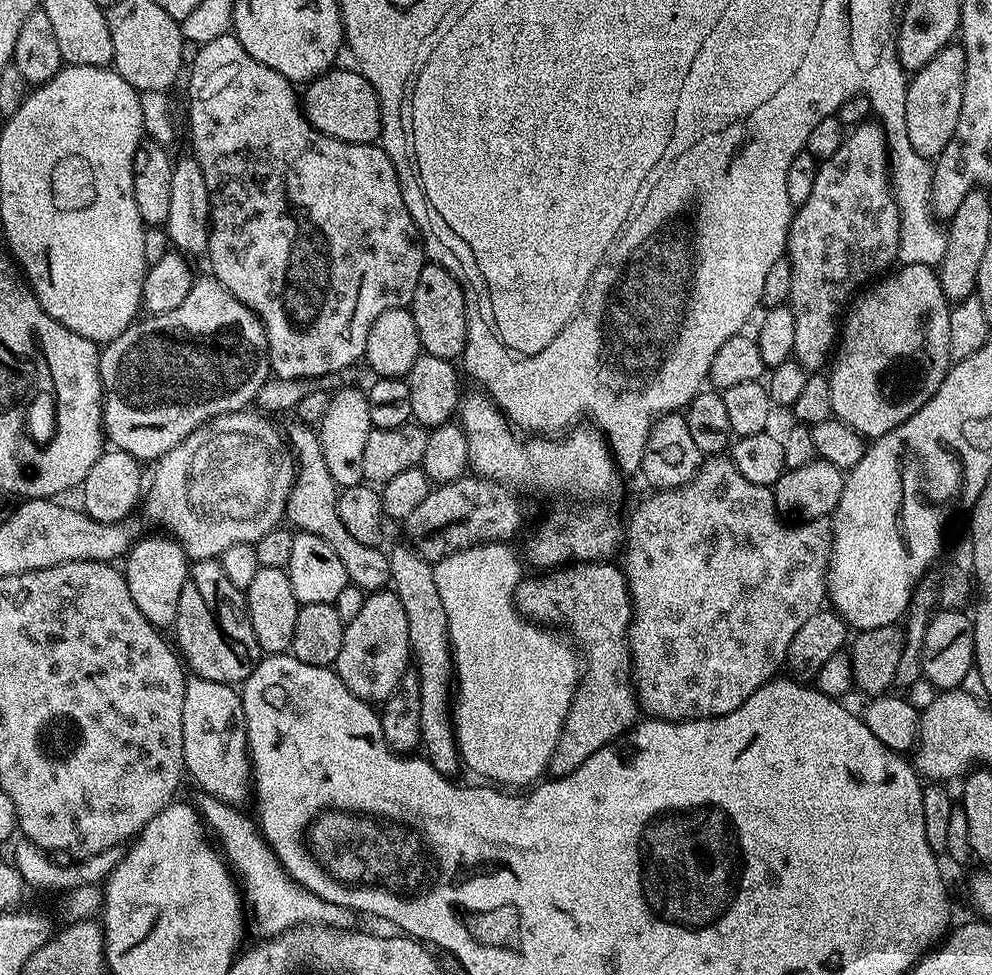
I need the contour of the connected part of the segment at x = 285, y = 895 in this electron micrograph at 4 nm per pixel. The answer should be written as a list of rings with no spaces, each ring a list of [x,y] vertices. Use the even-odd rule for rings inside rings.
[[[201,791],[194,807],[200,813],[201,820],[210,829],[211,835],[220,839],[219,851],[229,868],[232,869],[241,889],[243,899],[246,901],[247,911],[250,913],[250,928],[257,932],[257,937],[267,938],[277,936],[291,928],[298,928],[301,924],[321,924],[327,928],[352,928],[354,913],[348,908],[338,906],[334,902],[326,902],[326,898],[318,898],[316,894],[310,894],[310,890],[303,888],[278,862],[272,847],[264,841],[260,834],[257,821],[251,815],[243,816],[240,810],[225,801],[211,796],[210,793]]]

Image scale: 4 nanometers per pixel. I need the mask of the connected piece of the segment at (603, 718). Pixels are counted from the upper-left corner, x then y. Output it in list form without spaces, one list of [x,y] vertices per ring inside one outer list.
[[[599,560],[573,562],[543,574],[532,574],[536,576],[529,580],[528,577],[521,579],[516,587],[517,612],[525,620],[545,626],[559,626],[586,657],[586,667],[552,755],[550,772],[556,778],[569,776],[578,770],[590,754],[620,739],[638,720],[638,693],[630,675],[628,651],[632,596],[628,593],[628,579],[614,565]]]

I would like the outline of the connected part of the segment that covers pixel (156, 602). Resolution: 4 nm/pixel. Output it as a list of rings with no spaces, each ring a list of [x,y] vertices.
[[[163,535],[137,539],[126,553],[122,571],[130,586],[130,598],[134,598],[134,606],[142,610],[142,614],[155,628],[167,630],[175,625],[178,618],[178,598],[182,598],[182,586],[188,577],[190,561],[184,554],[184,547],[175,538]]]

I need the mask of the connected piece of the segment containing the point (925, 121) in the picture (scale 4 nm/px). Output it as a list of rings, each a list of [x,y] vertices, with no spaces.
[[[959,43],[948,44],[924,68],[919,68],[909,79],[906,90],[906,134],[910,134],[910,146],[918,154],[935,158],[946,150],[946,142],[954,138],[954,126],[958,126],[958,114],[962,114],[962,90],[966,54]]]

